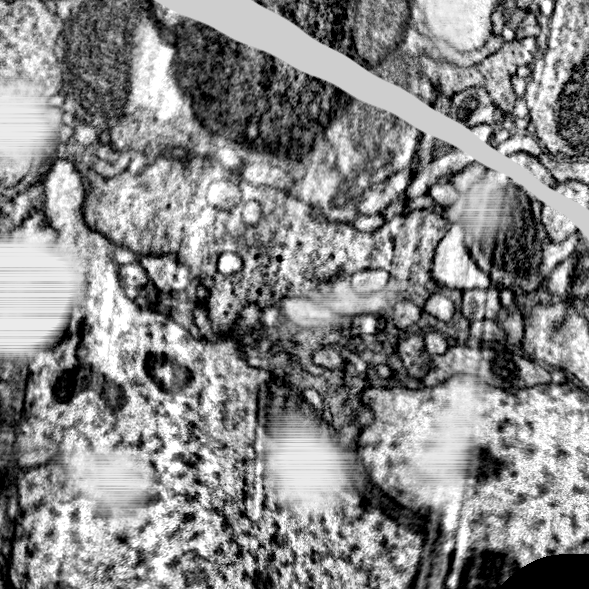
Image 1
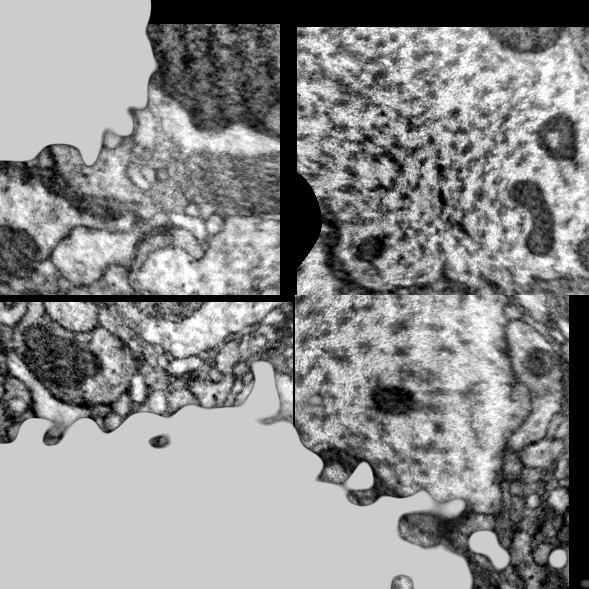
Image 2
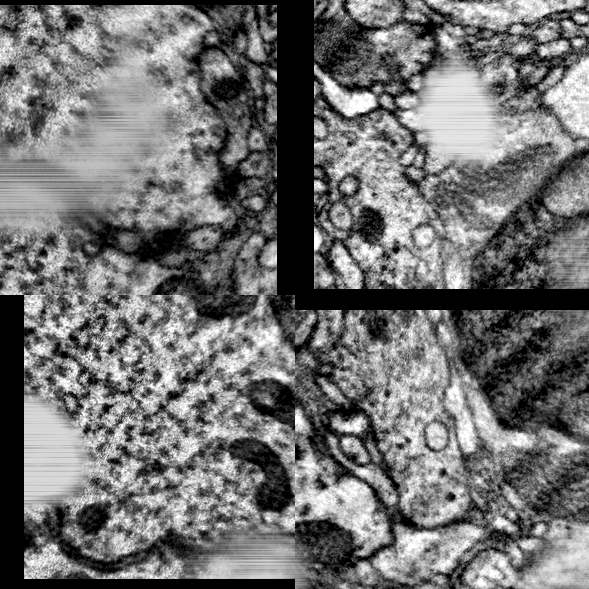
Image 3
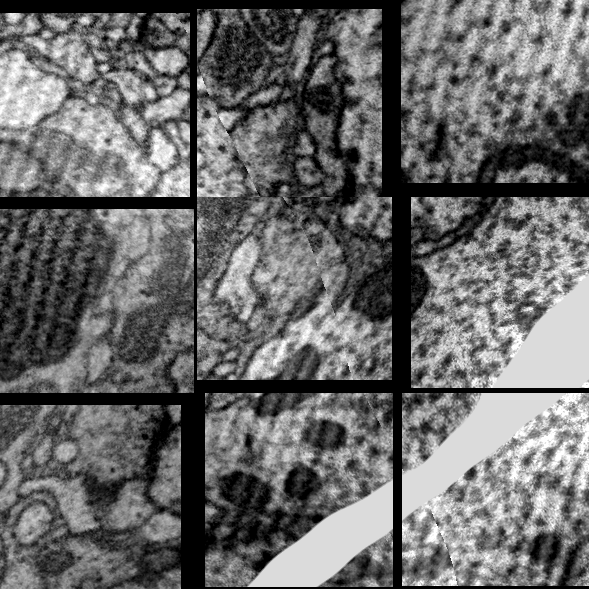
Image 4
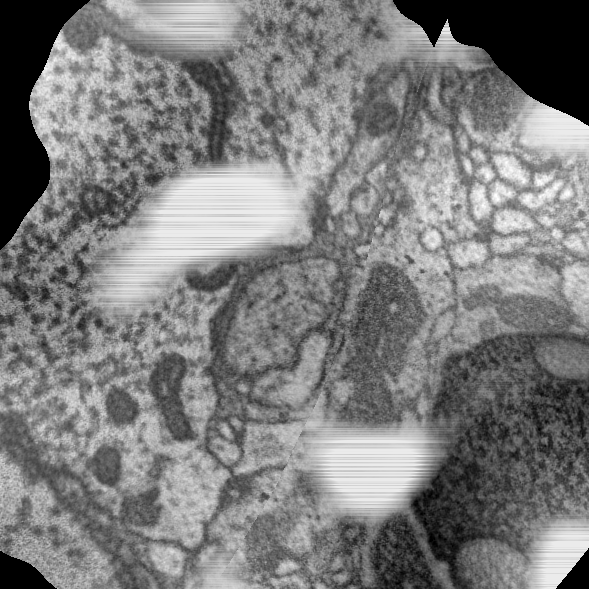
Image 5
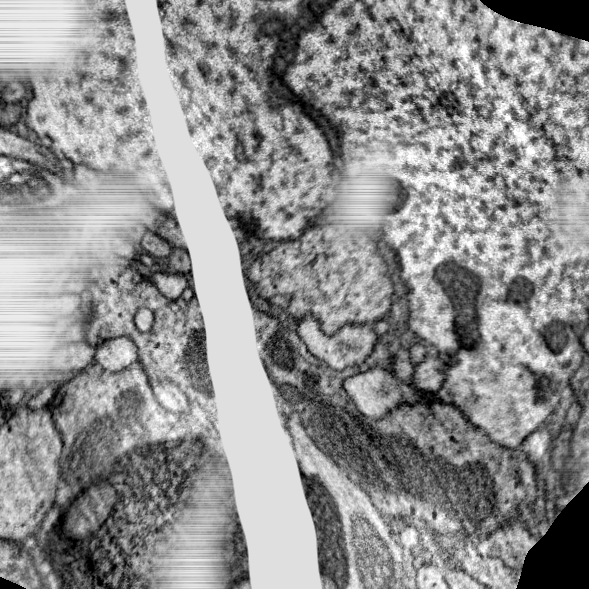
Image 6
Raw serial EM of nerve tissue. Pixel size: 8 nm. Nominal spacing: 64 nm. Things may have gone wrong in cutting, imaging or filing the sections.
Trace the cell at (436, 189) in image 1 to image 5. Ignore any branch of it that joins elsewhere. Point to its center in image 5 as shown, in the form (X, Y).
(501, 195)

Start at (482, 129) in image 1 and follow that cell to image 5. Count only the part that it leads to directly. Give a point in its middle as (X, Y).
(506, 220)

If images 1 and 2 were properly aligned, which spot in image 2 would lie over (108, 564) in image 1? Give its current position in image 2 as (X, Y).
(393, 210)

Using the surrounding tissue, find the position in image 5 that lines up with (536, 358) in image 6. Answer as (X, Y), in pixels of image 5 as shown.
(134, 477)

